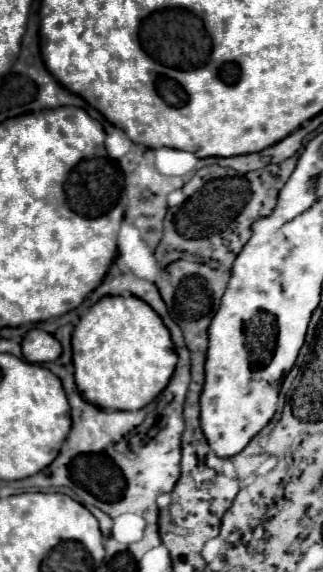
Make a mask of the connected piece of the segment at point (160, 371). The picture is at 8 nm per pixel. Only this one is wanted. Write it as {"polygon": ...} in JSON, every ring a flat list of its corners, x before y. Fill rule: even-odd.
{"polygon":[[102,297,78,321,72,335,76,385,86,401,102,409,136,411,154,401,168,385,178,355,168,327,142,299]]}

